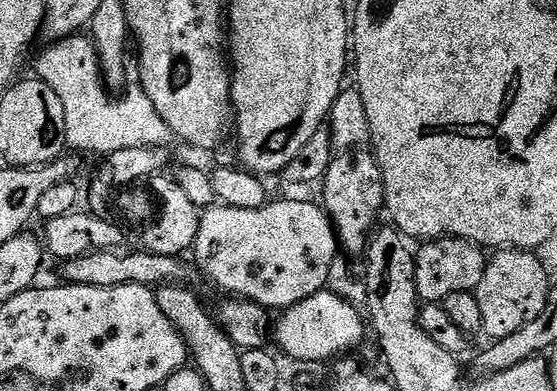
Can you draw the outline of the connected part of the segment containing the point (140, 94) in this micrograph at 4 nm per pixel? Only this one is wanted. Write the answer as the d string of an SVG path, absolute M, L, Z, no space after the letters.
M92 37L65 38L45 49L49 50L38 56L35 74L51 88L51 92L55 92L55 96L59 96L63 104L63 116L67 120L65 144L70 151L82 150L85 154L108 156L123 152L123 148L172 147L175 135L163 116L159 116L145 90L126 89L120 96L114 96L107 89Z

